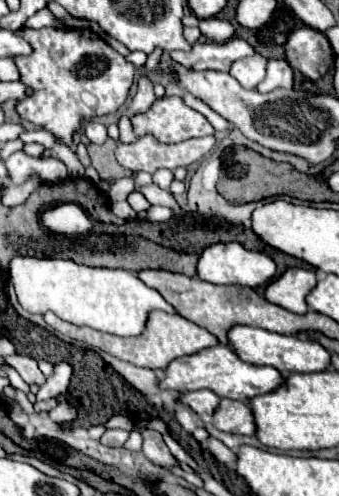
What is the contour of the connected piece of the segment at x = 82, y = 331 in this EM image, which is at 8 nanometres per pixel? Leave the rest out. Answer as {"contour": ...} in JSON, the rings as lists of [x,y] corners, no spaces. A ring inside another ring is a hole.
{"contour":[[[151,311],[145,323],[145,329],[139,337],[117,337],[117,335],[109,335],[109,333],[101,333],[101,331],[93,331],[89,327],[77,327],[71,325],[67,321],[61,321],[57,315],[53,313],[45,313],[45,321],[59,333],[77,339],[77,341],[85,341],[95,349],[101,349],[105,353],[111,353],[117,359],[129,361],[133,365],[139,367],[147,367],[147,369],[165,369],[169,361],[183,357],[183,355],[191,355],[197,353],[205,347],[213,347],[217,345],[217,337],[213,337],[209,331],[205,331],[203,327],[195,325],[193,321],[181,317],[179,313],[165,313],[165,311]]]}

